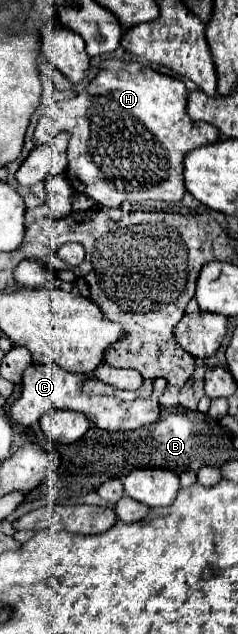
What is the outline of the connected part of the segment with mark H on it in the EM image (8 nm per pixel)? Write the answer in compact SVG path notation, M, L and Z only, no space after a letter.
M110 59L100 63L100 73L96 79L70 101L60 101L50 105L38 121L34 131L34 145L48 143L58 131L70 133L68 143L68 169L66 177L72 189L94 199L100 207L118 207L122 201L166 201L176 203L184 197L184 157L202 147L212 145L220 139L220 133L210 123L194 123L186 113L186 85L174 77L162 75L152 67L140 63Z

